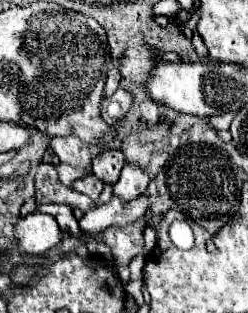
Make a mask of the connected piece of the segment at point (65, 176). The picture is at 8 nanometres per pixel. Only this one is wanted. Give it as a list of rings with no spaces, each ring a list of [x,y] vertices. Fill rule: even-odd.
[[[64,163],[56,165],[56,171],[58,171],[60,183],[66,185],[66,187],[72,187],[72,183],[74,183],[78,177],[84,177],[84,175],[86,175],[86,171],[76,169],[76,167],[70,167],[70,165],[64,165]]]

